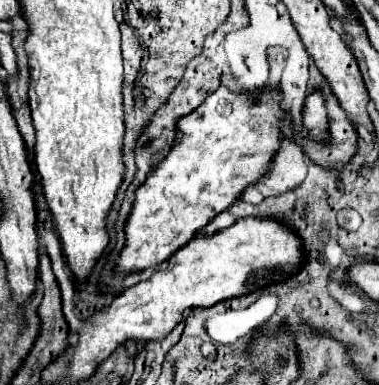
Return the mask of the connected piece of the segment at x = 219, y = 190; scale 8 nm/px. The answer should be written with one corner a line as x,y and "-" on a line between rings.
219,87
193,113
177,121
175,129
181,133
181,139
175,141
167,157
149,169
145,183
135,191
131,213
125,221
125,245
119,253
115,273
131,275
167,261
179,247
191,241
209,219
227,211
237,193
261,179
271,157
279,151
279,141
283,137
283,111
279,109
279,101
281,95
275,89
261,89
261,95
241,97
241,93

